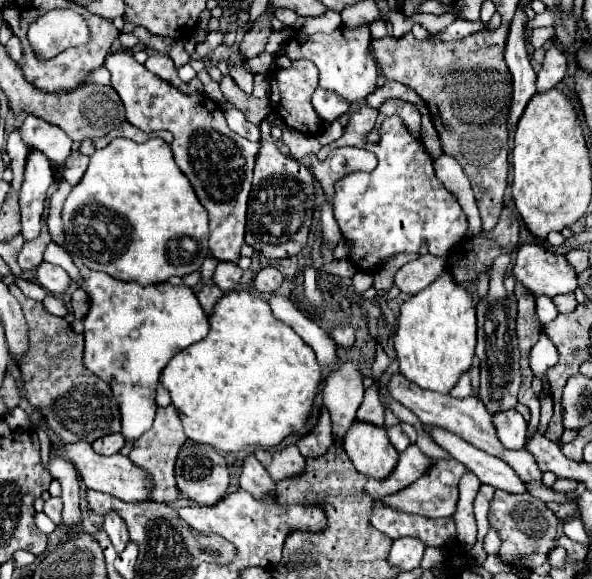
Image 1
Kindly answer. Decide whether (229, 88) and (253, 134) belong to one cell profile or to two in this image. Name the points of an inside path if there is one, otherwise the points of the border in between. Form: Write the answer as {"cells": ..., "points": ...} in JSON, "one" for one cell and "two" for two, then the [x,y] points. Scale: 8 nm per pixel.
{"cells":"two","points":[[227,104],[233,105],[235,108],[237,108],[237,110],[243,112],[245,118],[249,122],[251,122],[251,124],[260,125]]}

